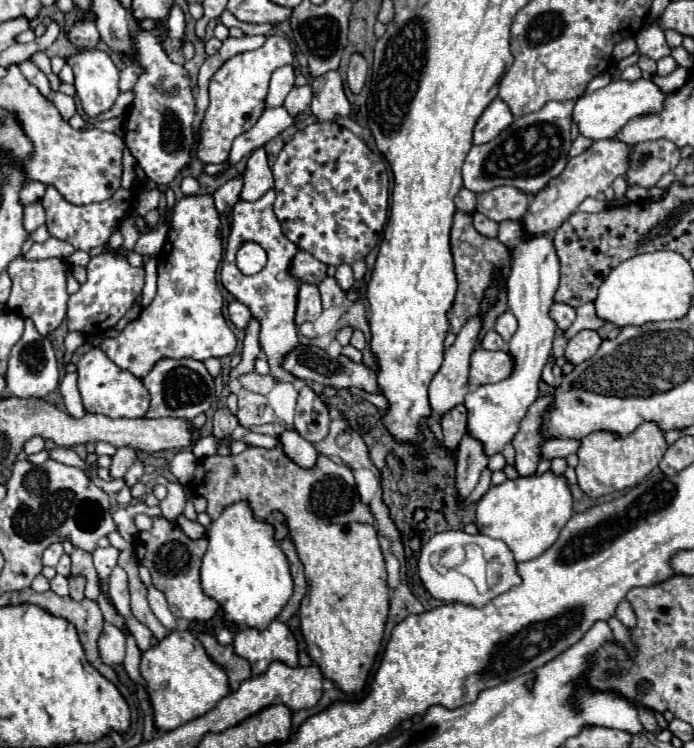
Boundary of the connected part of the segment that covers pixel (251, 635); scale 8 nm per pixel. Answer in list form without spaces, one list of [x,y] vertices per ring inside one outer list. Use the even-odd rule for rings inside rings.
[[[277,619],[263,631],[251,627],[239,631],[233,647],[239,657],[245,657],[251,663],[255,675],[265,673],[271,661],[283,661],[291,667],[298,665],[297,641],[291,629]]]

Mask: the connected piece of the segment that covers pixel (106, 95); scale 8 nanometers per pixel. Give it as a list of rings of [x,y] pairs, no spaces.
[[[83,49],[67,57],[67,65],[71,65],[77,77],[75,89],[85,115],[95,117],[115,103],[119,95],[119,69],[105,51]]]

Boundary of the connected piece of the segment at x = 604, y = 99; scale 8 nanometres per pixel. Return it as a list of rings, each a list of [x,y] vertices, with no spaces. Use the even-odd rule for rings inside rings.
[[[637,79],[637,81],[611,81],[607,87],[597,89],[595,93],[583,95],[577,99],[573,109],[573,119],[579,125],[579,133],[587,139],[611,139],[615,137],[623,125],[627,125],[635,117],[643,115],[659,115],[663,111],[663,101],[671,97],[671,93],[661,91],[651,79]]]

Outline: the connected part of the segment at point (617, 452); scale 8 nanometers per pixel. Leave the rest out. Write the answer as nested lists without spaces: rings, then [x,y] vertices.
[[[653,421],[639,425],[627,437],[619,437],[611,431],[595,431],[581,439],[579,447],[579,465],[575,467],[579,487],[589,497],[601,497],[613,491],[621,491],[627,487],[635,487],[641,479],[645,479],[663,459],[665,451],[669,449],[665,441],[665,433]]]

